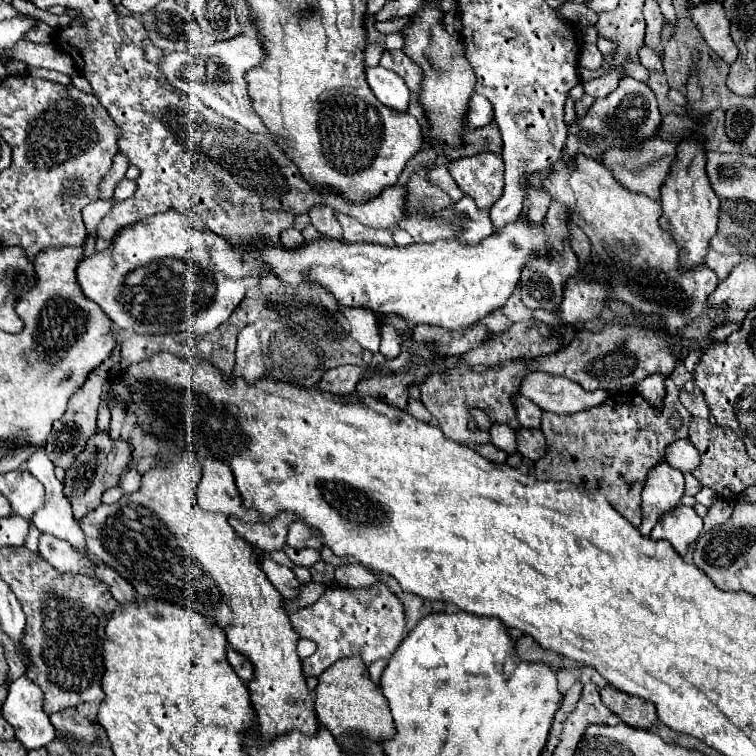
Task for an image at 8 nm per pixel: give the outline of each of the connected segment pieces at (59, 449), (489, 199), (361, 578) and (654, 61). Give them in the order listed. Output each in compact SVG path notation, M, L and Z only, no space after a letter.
M120 346L114 350L112 358L102 362L90 376L88 380L84 382L84 386L80 390L76 390L70 400L68 400L68 408L64 412L64 416L60 420L56 420L52 424L52 432L46 440L46 454L48 458L54 462L54 466L60 466L60 468L68 468L76 462L76 456L84 450L84 446L88 444L88 440L96 434L96 412L98 412L98 404L100 404L100 396L102 396L102 386L106 382L106 374L108 374L108 368L112 368L116 362L118 362L118 350Z
M482 152L460 158L448 166L448 172L480 210L490 210L504 192L504 162L500 154Z
M344 564L344 566L336 568L334 584L338 584L338 586L370 588L370 586L374 586L378 582L380 582L380 578L372 570L360 566L360 564Z
M642 46L638 50L638 56L640 56L640 62L648 68L648 70L662 70L662 60L648 48L648 46Z

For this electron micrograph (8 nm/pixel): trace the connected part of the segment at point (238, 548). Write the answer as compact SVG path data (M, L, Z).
M182 454L180 458L174 458L170 464L164 464L164 466L156 466L154 470L146 472L142 476L142 488L134 494L126 494L122 496L116 504L100 504L96 510L92 510L92 514L84 516L78 524L86 536L86 550L90 556L98 558L100 562L104 562L106 566L110 566L112 570L116 570L124 580L128 580L134 590L138 592L138 596L142 598L152 598L152 600L162 600L162 602L172 602L172 604L182 604L182 606L188 606L192 610L196 610L198 614L214 620L226 634L226 640L228 640L228 646L232 646L236 652L242 652L254 666L254 678L246 684L248 690L250 690L250 698L252 698L252 706L256 710L256 718L258 718L258 728L260 728L260 738L262 742L272 742L276 736L282 736L282 734L288 734L292 730L298 730L302 734L308 734L308 736L314 736L318 732L318 718L314 714L314 704L312 704L312 696L310 696L310 690L306 688L306 678L302 676L302 666L300 666L300 658L296 654L296 642L298 642L298 634L292 630L290 626L290 620L288 620L288 614L284 612L284 598L276 592L276 588L268 582L266 574L262 574L258 562L256 562L256 550L252 546L248 546L234 530L232 526L228 524L228 516L224 514L208 514L204 510L200 510L198 502L196 502L196 486L200 482L200 464L196 460L196 456L192 454Z

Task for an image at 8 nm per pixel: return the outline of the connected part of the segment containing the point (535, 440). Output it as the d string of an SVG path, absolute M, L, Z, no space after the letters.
M518 428L516 430L516 450L528 460L538 460L546 452L546 442L544 434L540 430L528 430L528 428Z

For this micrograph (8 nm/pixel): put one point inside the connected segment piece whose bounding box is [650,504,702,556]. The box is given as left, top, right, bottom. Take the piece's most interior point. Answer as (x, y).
(681, 528)

